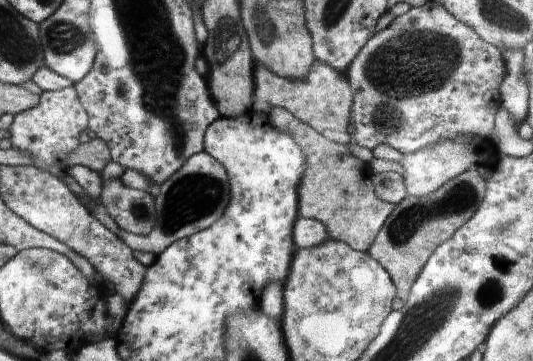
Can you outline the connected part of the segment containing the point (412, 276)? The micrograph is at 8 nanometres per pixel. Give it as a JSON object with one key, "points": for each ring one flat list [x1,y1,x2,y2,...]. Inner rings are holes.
{"points":[[476,169,464,171,423,197,406,195,394,205,387,222,367,250,388,271,395,286,394,310,402,308,428,257,479,210,486,194,485,179]]}

